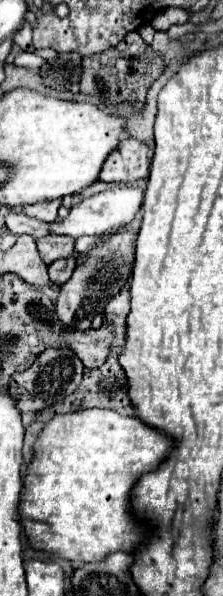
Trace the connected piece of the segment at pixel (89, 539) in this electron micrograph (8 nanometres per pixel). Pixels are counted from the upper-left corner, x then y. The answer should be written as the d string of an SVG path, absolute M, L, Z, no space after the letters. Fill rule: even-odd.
M89 408L53 416L33 444L33 458L27 464L21 490L19 522L31 548L71 562L97 562L117 550L131 554L143 542L147 528L131 514L129 492L143 472L151 472L161 464L169 450L171 438L163 432L149 428L139 418L121 416L113 410Z

